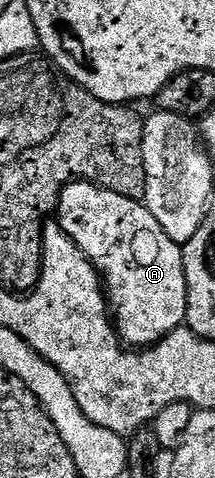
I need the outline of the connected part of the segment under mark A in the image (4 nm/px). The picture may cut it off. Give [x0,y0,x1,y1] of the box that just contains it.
[56,181,188,348]

